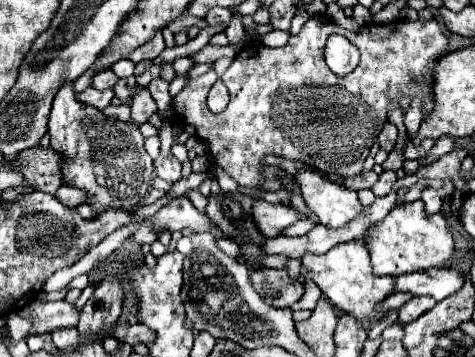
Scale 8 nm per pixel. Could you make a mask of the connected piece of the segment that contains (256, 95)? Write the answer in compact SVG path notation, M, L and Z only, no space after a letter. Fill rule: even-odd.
M314 16L302 26L300 34L290 36L288 44L282 48L268 48L256 42L256 46L240 50L240 56L234 58L234 62L224 74L224 84L230 92L230 104L224 112L212 114L206 106L208 90L216 82L216 72L212 68L200 78L190 80L186 84L186 88L174 98L174 108L186 124L196 126L196 136L210 144L210 154L214 156L214 162L222 166L240 186L258 188L258 184L262 182L262 156L266 154L278 154L284 158L300 160L302 164L316 166L316 170L320 172L348 178L362 172L362 164L368 158L368 150L372 148L382 126L388 122L386 112L390 100L398 100L400 96L414 98L416 94L422 94L424 114L430 114L434 102L428 96L428 90L432 86L434 66L436 60L446 54L446 50L446 30L436 20L396 20L390 24L368 24L358 34L354 34L330 22L326 16ZM332 34L342 34L360 50L360 64L348 76L336 76L324 62L324 46L328 36Z

